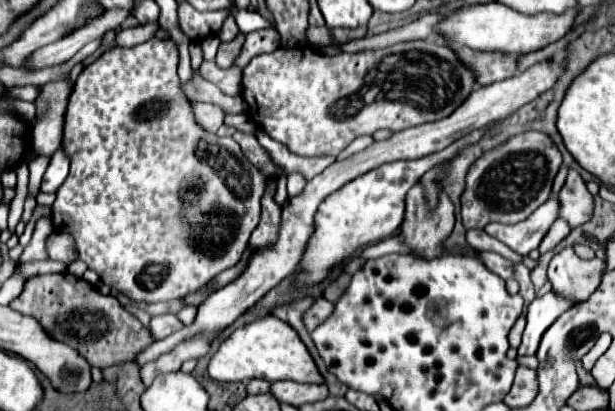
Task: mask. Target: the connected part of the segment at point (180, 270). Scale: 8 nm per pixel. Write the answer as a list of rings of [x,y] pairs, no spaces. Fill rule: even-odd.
[[[150,38],[148,42],[132,48],[110,50],[102,54],[98,60],[94,60],[92,64],[88,64],[80,72],[68,100],[68,118],[64,124],[62,150],[70,158],[70,174],[66,182],[58,188],[56,202],[52,204],[54,232],[70,234],[74,238],[78,260],[86,262],[88,268],[94,270],[106,286],[122,292],[134,302],[162,302],[162,300],[184,298],[188,292],[194,292],[196,288],[204,286],[218,272],[236,266],[242,260],[242,252],[246,250],[248,238],[260,220],[260,198],[266,186],[266,176],[254,164],[250,164],[250,160],[242,154],[240,146],[232,138],[220,138],[216,134],[208,134],[194,122],[194,116],[190,112],[190,102],[180,90],[180,78],[176,74],[176,68],[178,68],[176,44],[172,40]],[[148,140],[156,142],[154,148],[148,148]]]

